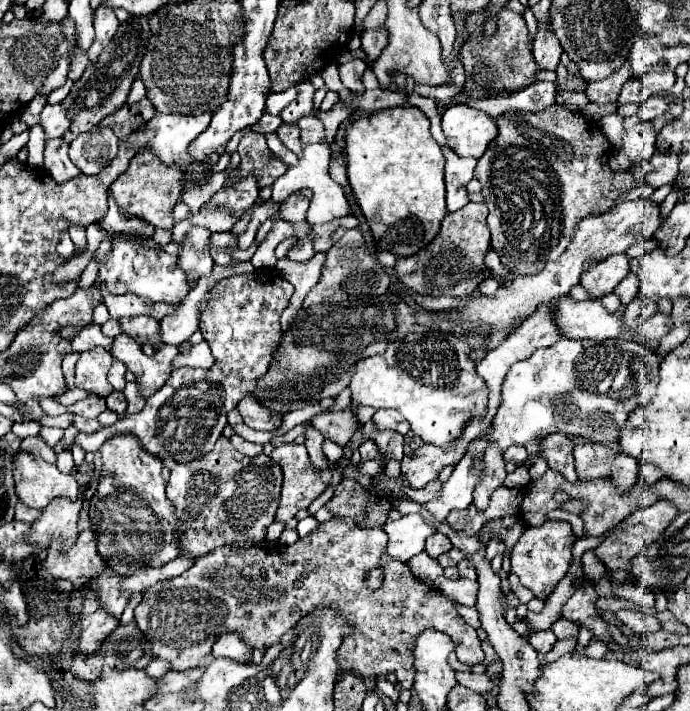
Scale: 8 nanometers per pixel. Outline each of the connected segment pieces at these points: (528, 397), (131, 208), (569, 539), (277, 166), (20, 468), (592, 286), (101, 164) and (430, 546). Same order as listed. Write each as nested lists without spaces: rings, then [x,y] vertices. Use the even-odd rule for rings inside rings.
[[[560,338],[554,346],[550,348],[542,348],[542,350],[536,350],[528,360],[524,362],[516,362],[516,366],[512,366],[512,370],[508,372],[504,384],[502,384],[502,404],[494,416],[494,422],[492,422],[492,432],[486,436],[486,442],[496,442],[500,452],[506,452],[510,446],[524,446],[524,448],[534,448],[540,444],[542,438],[546,438],[548,434],[554,434],[554,432],[560,432],[560,434],[570,434],[570,436],[584,436],[584,438],[590,438],[594,442],[606,442],[606,444],[612,444],[616,442],[618,434],[620,434],[620,426],[624,426],[628,414],[636,408],[636,406],[644,406],[644,402],[648,400],[648,394],[646,394],[646,388],[656,384],[658,382],[658,358],[656,354],[652,352],[650,346],[642,346],[638,342],[620,342],[620,344],[608,344],[608,342],[592,342],[592,340],[566,340],[566,338]],[[628,370],[628,376],[618,376],[620,372]]]
[[[136,154],[130,160],[128,170],[112,182],[110,186],[112,198],[116,200],[120,210],[138,216],[144,222],[154,224],[156,228],[172,228],[174,226],[172,210],[182,190],[182,176],[184,170],[168,170],[166,166],[160,166],[160,160],[152,158],[152,154]]]
[[[548,520],[540,528],[526,528],[510,552],[512,572],[520,578],[520,584],[524,584],[526,588],[530,588],[534,592],[536,598],[546,600],[552,594],[552,590],[556,588],[556,584],[568,572],[568,566],[572,562],[574,540],[576,540],[576,536],[574,536],[570,524],[562,522],[562,520]]]
[[[246,132],[240,140],[238,154],[240,166],[236,168],[236,174],[226,180],[226,186],[232,186],[242,178],[254,174],[258,188],[266,188],[286,170],[286,164],[270,152],[270,148],[266,146],[266,136],[260,132]]]
[[[18,452],[14,460],[16,494],[28,506],[42,510],[54,498],[66,496],[72,502],[80,494],[80,484],[74,476],[62,474],[54,464],[38,460],[26,452]]]
[[[616,254],[600,262],[600,266],[588,266],[588,274],[584,274],[580,284],[592,300],[604,298],[606,294],[612,294],[614,288],[626,278],[630,268],[628,262],[630,260],[626,254]]]
[[[96,126],[88,130],[88,134],[78,134],[78,138],[70,144],[70,160],[82,174],[98,174],[114,160],[118,142],[120,140],[112,130]]]
[[[436,532],[434,536],[430,536],[426,540],[426,554],[432,558],[438,558],[440,554],[444,554],[448,548],[452,548],[452,542],[448,540],[448,536]]]

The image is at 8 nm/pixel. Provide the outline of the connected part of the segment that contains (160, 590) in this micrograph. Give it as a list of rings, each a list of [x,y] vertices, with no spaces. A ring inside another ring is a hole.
[[[332,518],[332,520],[328,520],[328,522],[320,524],[310,536],[296,540],[292,546],[272,544],[272,546],[266,546],[266,548],[256,548],[256,546],[254,546],[254,548],[246,548],[246,550],[226,548],[226,546],[216,548],[214,552],[210,552],[210,554],[206,554],[206,556],[200,556],[200,558],[196,560],[196,564],[194,564],[190,570],[186,570],[182,576],[176,576],[176,578],[170,578],[170,580],[164,580],[164,582],[158,582],[156,586],[152,586],[152,588],[142,596],[142,602],[136,606],[134,618],[136,618],[138,628],[144,632],[148,644],[150,644],[150,648],[152,648],[154,658],[160,658],[160,660],[170,662],[172,670],[176,670],[176,672],[184,672],[184,670],[190,670],[190,668],[198,668],[198,666],[202,664],[204,656],[208,656],[210,650],[212,650],[214,638],[220,636],[220,634],[234,632],[234,634],[238,634],[240,638],[244,638],[244,644],[250,646],[252,650],[268,650],[270,646],[278,644],[280,638],[282,638],[290,628],[294,628],[300,618],[304,618],[306,614],[314,612],[316,608],[326,608],[326,606],[338,610],[340,614],[344,614],[348,626],[352,626],[352,632],[342,638],[342,644],[340,644],[340,648],[336,650],[336,662],[338,662],[338,674],[340,674],[340,676],[342,676],[342,674],[358,674],[360,678],[378,678],[378,676],[394,674],[394,676],[398,678],[398,682],[402,684],[402,688],[412,688],[414,676],[416,676],[416,668],[414,668],[414,664],[412,664],[412,660],[414,660],[414,644],[416,644],[416,638],[418,638],[424,630],[428,630],[428,628],[440,630],[440,632],[448,634],[448,636],[454,640],[455,653],[458,660],[462,663],[476,665],[484,661],[484,652],[482,648],[480,648],[480,640],[478,640],[478,636],[476,636],[476,630],[464,622],[464,618],[458,614],[454,602],[448,600],[444,594],[440,594],[440,590],[434,590],[434,588],[430,588],[430,586],[418,582],[418,580],[412,576],[412,572],[408,570],[408,566],[406,566],[404,562],[398,562],[398,560],[394,560],[394,558],[390,558],[390,556],[386,554],[386,532],[384,532],[382,528],[358,528],[358,526],[356,526],[352,520],[348,520],[348,518]],[[372,568],[382,568],[382,574],[384,574],[382,586],[376,588],[376,590],[370,590],[370,588],[366,586],[366,578],[368,578],[368,572],[370,572]]]

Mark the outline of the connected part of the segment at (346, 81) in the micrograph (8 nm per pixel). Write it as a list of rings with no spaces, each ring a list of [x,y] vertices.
[[[362,58],[348,60],[346,64],[340,66],[340,80],[342,80],[342,84],[348,90],[356,92],[356,94],[364,92],[364,86],[362,86],[362,72],[364,70],[366,70],[366,62]]]

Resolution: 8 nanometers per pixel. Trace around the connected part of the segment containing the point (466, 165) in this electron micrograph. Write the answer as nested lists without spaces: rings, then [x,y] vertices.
[[[442,148],[446,156],[446,206],[448,212],[462,210],[470,200],[466,192],[466,184],[474,176],[476,162],[474,158],[460,158],[450,148]]]

